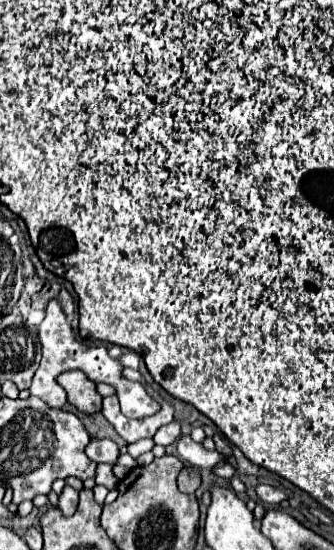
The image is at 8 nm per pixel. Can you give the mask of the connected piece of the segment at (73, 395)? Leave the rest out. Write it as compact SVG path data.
M66 371L58 377L58 383L68 393L68 403L86 415L102 411L102 397L96 391L96 383L90 381L82 371Z

